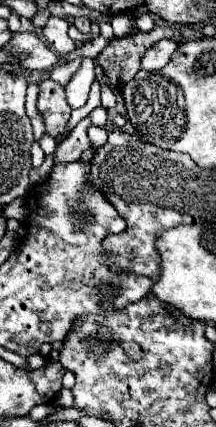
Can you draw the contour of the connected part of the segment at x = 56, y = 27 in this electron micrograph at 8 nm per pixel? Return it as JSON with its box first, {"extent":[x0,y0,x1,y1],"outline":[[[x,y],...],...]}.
{"extent":[44,20,76,54],"outline":[[[48,20],[44,26],[44,36],[48,38],[48,42],[52,44],[52,48],[58,54],[66,54],[66,52],[76,50],[76,42],[70,40],[66,34],[68,28],[70,28],[70,24],[66,20]]]}

